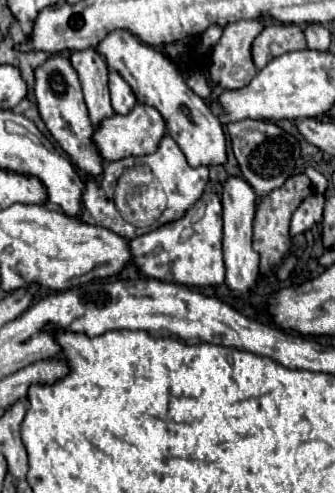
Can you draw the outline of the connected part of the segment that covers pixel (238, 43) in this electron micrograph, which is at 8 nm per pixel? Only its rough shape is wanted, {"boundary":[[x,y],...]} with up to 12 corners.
{"boundary":[[260,17],[228,23],[206,79],[242,89],[256,77]]}

